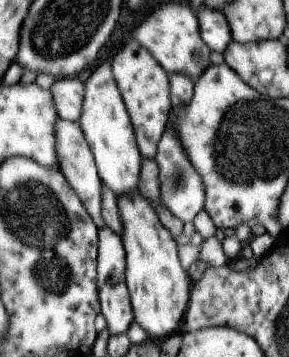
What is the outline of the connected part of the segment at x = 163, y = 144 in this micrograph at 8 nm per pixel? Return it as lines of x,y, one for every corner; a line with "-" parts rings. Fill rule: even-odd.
166,126
158,139
154,162
157,164
159,182
159,203
180,222
190,222
194,215
203,210
204,189
199,174
192,168
186,153
182,150
177,134

